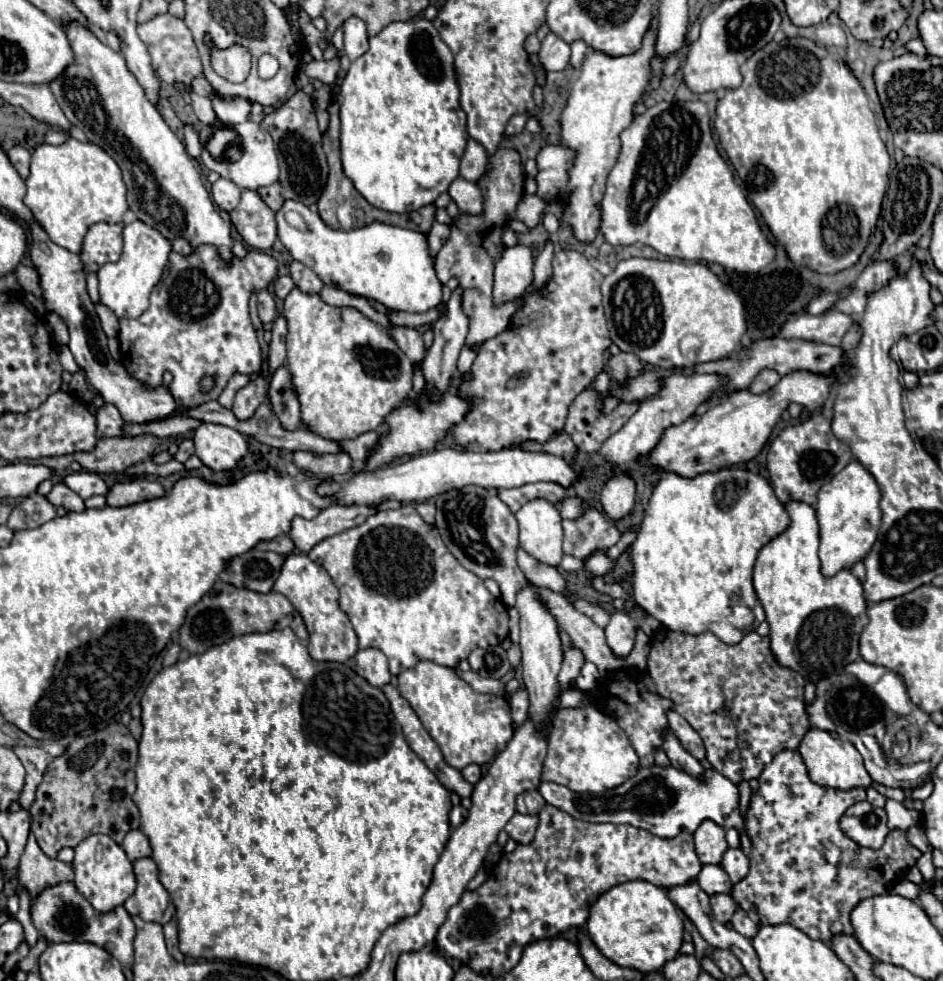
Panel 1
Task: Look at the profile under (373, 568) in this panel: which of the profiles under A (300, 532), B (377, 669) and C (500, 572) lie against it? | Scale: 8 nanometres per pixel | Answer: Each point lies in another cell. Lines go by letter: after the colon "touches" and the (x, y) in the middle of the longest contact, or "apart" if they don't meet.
A: touches (343, 531)
B: touches (383, 654)
C: touches (455, 556)

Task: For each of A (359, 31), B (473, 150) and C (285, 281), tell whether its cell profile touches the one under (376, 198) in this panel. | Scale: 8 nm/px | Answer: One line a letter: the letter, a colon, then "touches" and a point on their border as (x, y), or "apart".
A: touches (364, 52)
B: touches (462, 156)
C: apart

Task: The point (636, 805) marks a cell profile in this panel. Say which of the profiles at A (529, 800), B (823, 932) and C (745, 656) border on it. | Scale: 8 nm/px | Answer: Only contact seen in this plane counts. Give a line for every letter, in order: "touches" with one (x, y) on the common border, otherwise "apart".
A: touches (540, 796)
B: touches (743, 824)
C: touches (724, 775)

